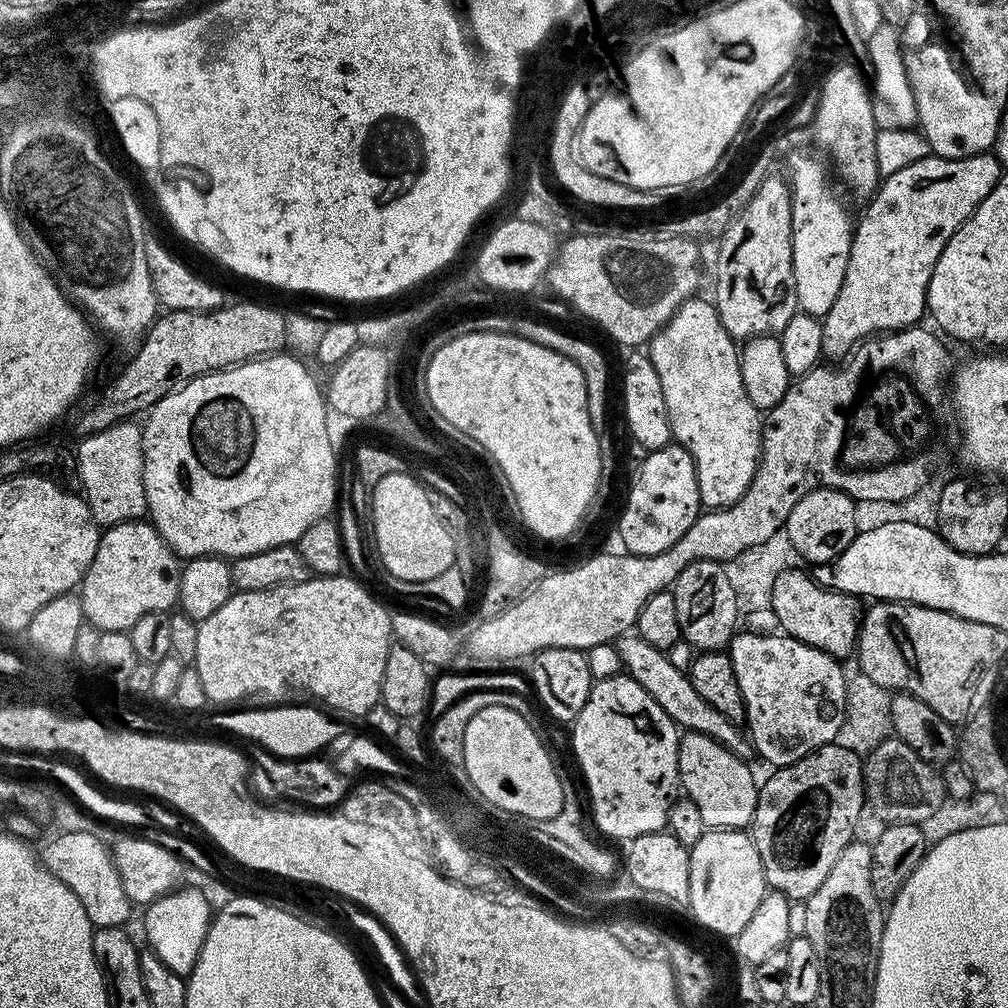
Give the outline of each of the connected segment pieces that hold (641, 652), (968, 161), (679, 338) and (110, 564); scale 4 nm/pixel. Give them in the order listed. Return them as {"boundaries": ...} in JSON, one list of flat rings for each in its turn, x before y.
{"boundaries":[[[625,634,615,641,620,655,623,671,638,682,640,686,658,703,677,727,688,732,706,734,714,742,718,742,726,750,730,750,742,761,751,761,754,756,752,741,743,731,739,732,737,721,726,718,726,714,718,714,714,706,710,706,704,698,698,695,698,690,690,682,687,673,681,672,670,662,667,651,651,648,647,642,635,634]],[[991,151,961,160,947,160,928,155,922,162,910,162,898,174,890,174,879,181,879,187,864,205,864,213,855,221,850,246,850,258,846,262,846,278,842,278,842,290,834,298,834,306,822,317,823,355,843,358,865,338,875,338,885,332,897,332,899,328,911,328,925,319,928,307,928,286,934,266,946,250,946,242,970,218,970,214,984,201,986,194,994,190,1002,175,1000,163]],[[700,299,684,301,652,337,646,354,652,360,654,370,658,370,658,378,662,381,662,394,666,397,672,440,694,458,700,503,705,509,711,510,730,506,738,502,742,494,746,494,760,464,762,412,754,406,754,402,750,402,746,394,737,341,722,326,715,303,711,299]],[[147,519,104,528,98,554,94,554,94,562,78,585,85,621,101,632,128,632,146,614,175,609,180,599,181,567,181,557]]]}

